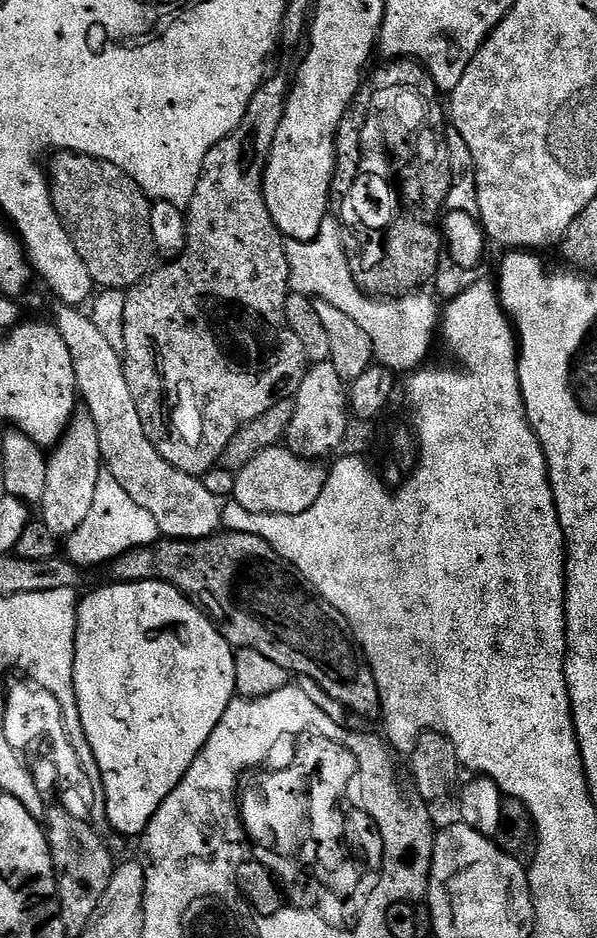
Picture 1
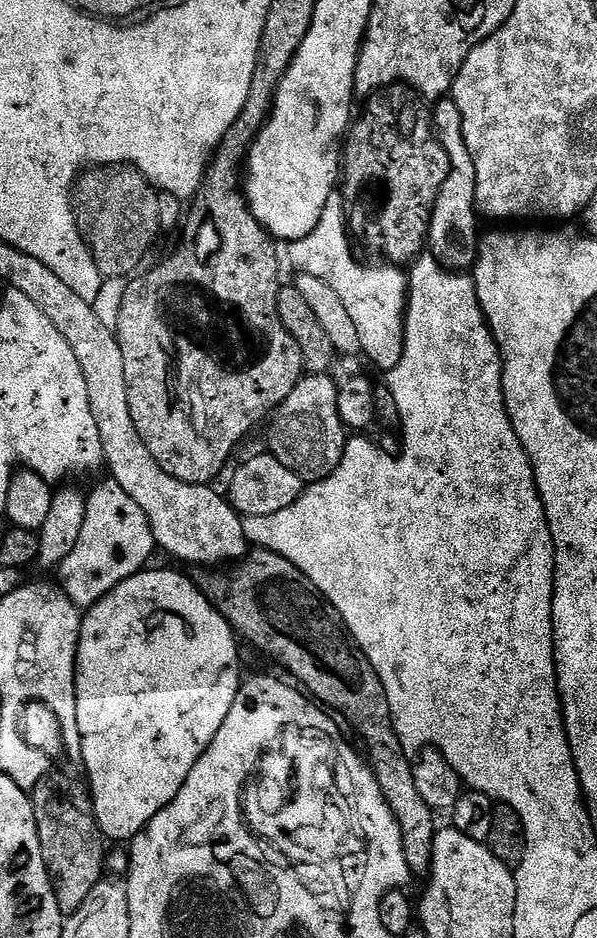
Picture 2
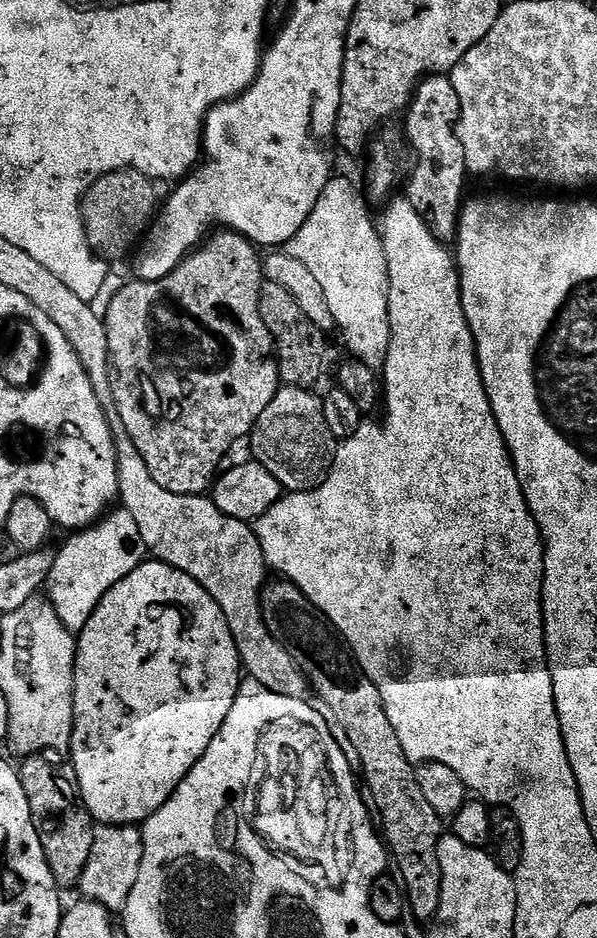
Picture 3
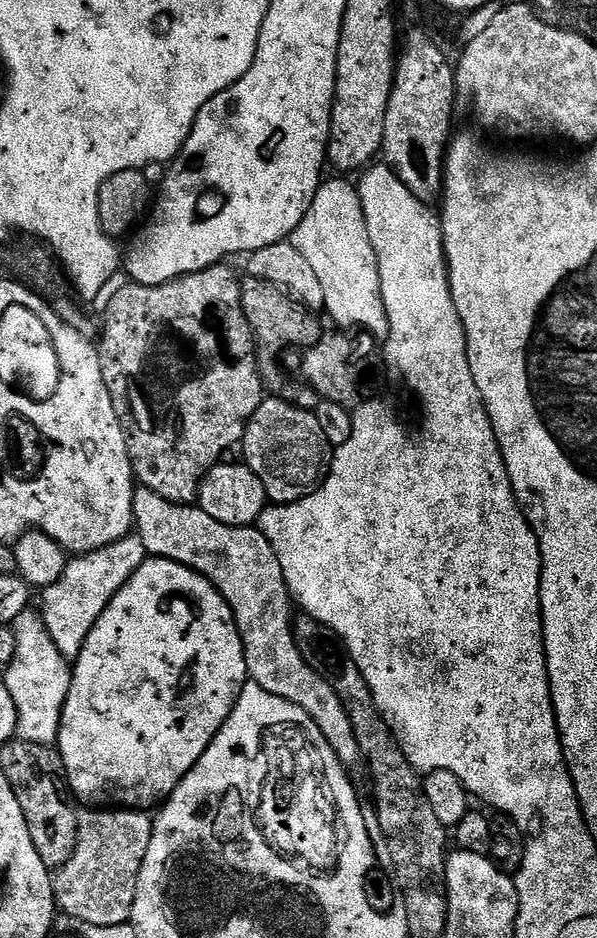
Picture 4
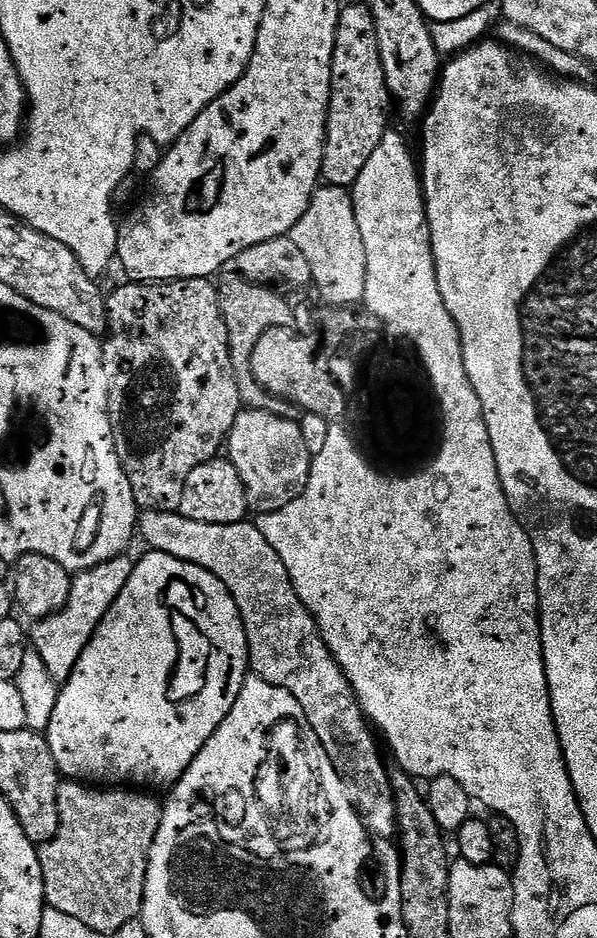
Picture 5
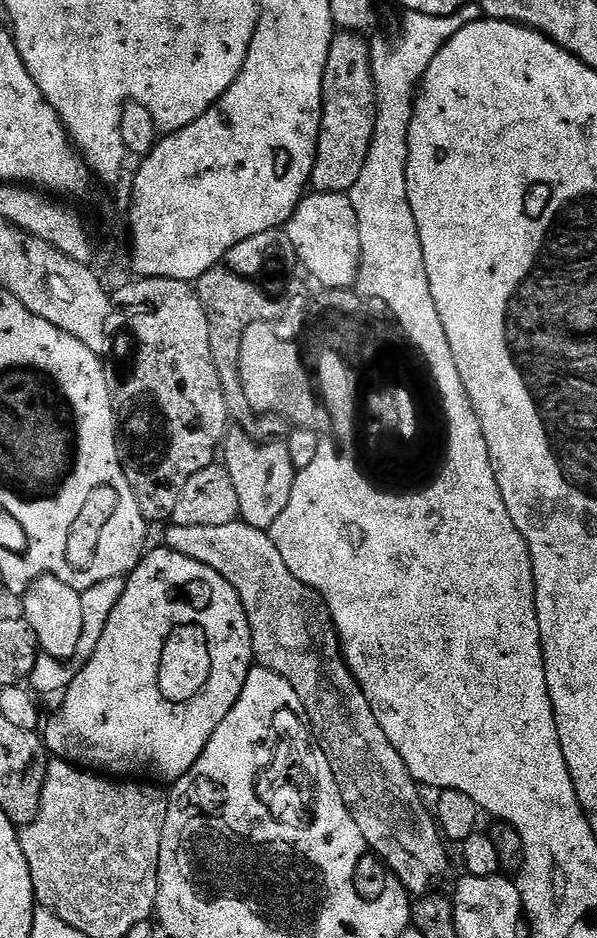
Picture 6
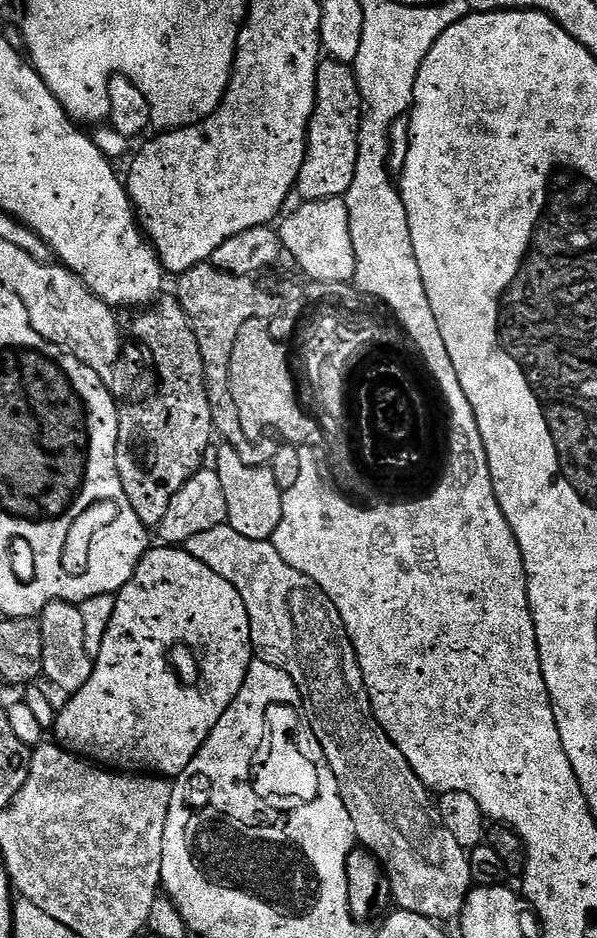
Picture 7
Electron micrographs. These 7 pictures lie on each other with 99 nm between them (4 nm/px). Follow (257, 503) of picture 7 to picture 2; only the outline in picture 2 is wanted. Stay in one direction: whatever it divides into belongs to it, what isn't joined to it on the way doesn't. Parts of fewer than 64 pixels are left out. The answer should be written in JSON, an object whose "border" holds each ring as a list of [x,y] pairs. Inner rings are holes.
{"border":[[[305,374],[298,386],[271,413],[267,451],[305,482],[324,480],[344,453],[346,429],[338,412],[338,384],[328,374]],[[272,424],[272,425],[271,425]],[[345,435],[345,436],[344,436]]]}

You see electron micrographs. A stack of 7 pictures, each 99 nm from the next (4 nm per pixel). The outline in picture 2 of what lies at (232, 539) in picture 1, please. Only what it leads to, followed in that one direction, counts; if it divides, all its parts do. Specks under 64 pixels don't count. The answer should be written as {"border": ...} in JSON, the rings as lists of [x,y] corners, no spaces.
{"border":[[[256,546],[233,568],[236,569],[228,577],[212,576],[208,580],[209,586],[220,595],[218,607],[221,614],[232,625],[232,631],[237,637],[244,639],[245,636],[258,651],[265,652],[272,660],[277,660],[309,697],[315,698],[337,717],[345,716],[349,726],[364,739],[364,744],[368,747],[366,763],[378,778],[378,786],[382,786],[382,794],[394,818],[398,818],[404,849],[408,852],[408,871],[413,877],[427,877],[432,870],[432,843],[438,831],[438,823],[436,824],[435,820],[437,817],[434,815],[434,809],[426,806],[422,794],[418,794],[418,786],[414,786],[413,761],[409,753],[404,751],[394,730],[390,702],[374,666],[370,666],[366,654],[356,645],[355,640],[346,634],[344,620],[334,610],[334,606],[321,596],[319,590],[310,582],[310,578],[306,578],[306,574],[302,574],[302,570],[294,566],[294,562],[274,554],[269,548]]]}

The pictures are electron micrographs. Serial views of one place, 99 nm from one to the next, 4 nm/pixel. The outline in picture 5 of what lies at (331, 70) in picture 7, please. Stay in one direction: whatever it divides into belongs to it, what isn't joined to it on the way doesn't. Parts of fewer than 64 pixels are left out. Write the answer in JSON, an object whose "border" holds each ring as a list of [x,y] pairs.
{"border":[[[345,3],[340,10],[340,17],[338,18],[338,30],[334,38],[334,54],[332,55],[332,89],[330,90],[330,102],[328,103],[328,121],[326,122],[326,138],[324,139],[324,157],[322,158],[322,170],[320,171],[323,183],[334,188],[351,189],[354,182],[358,182],[358,174],[362,174],[362,166],[366,166],[366,162],[370,162],[370,154],[374,154],[376,149],[382,142],[382,138],[390,130],[388,124],[388,104],[393,103],[388,87],[386,86],[386,78],[382,70],[382,58],[378,54],[378,34],[374,26],[374,18],[372,13],[368,11],[363,3],[348,4]]]}

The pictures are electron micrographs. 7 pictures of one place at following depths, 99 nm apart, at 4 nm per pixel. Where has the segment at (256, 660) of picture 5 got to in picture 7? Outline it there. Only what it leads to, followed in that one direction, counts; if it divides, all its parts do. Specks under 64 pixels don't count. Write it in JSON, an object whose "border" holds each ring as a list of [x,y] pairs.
{"border":[[[227,523],[214,526],[214,530],[205,530],[202,534],[194,534],[194,538],[187,540],[182,547],[185,552],[189,552],[191,556],[198,558],[198,562],[210,566],[210,570],[214,570],[214,574],[222,574],[222,578],[226,578],[226,582],[230,582],[236,587],[238,594],[242,594],[246,614],[250,618],[250,638],[252,639],[255,659],[266,662],[270,666],[278,666],[278,670],[282,670],[286,674],[290,674],[290,678],[294,678],[294,686],[298,686],[298,690],[304,699],[310,726],[326,754],[328,771],[334,774],[334,778],[338,778],[342,802],[346,802],[346,810],[350,810],[350,822],[354,822],[356,839],[368,851],[374,853],[380,863],[383,864],[384,872],[388,875],[388,881],[390,882],[395,907],[402,912],[422,914],[426,918],[437,922],[445,922],[444,920],[455,921],[459,917],[460,911],[464,909],[465,898],[468,897],[469,892],[474,887],[468,852],[462,846],[458,846],[458,841],[450,835],[450,830],[446,830],[446,822],[442,822],[437,805],[430,795],[430,790],[418,778],[418,774],[414,774],[414,770],[410,766],[410,762],[406,762],[402,750],[398,750],[398,746],[394,746],[394,742],[390,742],[386,730],[382,730],[382,726],[372,709],[370,694],[366,690],[366,682],[362,678],[362,670],[358,666],[356,651],[350,642],[348,631],[334,606],[334,602],[330,602],[328,595],[311,578],[298,570],[294,570],[294,566],[290,566],[290,562],[286,562],[286,558],[282,558],[282,554],[278,554],[278,550],[272,545],[271,540],[246,538],[242,534],[238,534],[238,530],[234,530]]]}

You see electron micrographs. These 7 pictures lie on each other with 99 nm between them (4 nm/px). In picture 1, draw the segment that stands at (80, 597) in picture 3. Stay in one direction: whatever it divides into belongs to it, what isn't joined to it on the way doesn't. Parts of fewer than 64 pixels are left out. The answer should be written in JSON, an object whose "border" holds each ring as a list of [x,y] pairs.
{"border":[[[104,470],[98,478],[98,490],[94,490],[94,506],[90,506],[90,515],[72,536],[67,537],[66,556],[80,570],[96,568],[99,564],[108,566],[130,550],[149,547],[160,539],[154,514],[150,514],[150,510],[142,510],[142,506],[138,506],[138,502],[134,502],[134,498],[130,498],[130,494],[126,494],[116,479]]]}

